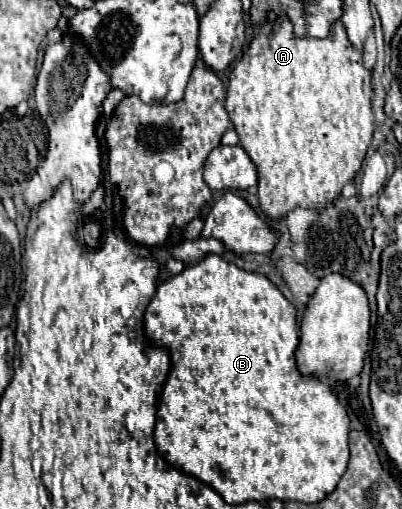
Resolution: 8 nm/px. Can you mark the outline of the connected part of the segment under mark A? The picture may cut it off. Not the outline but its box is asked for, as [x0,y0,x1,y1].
[225,17,373,219]

